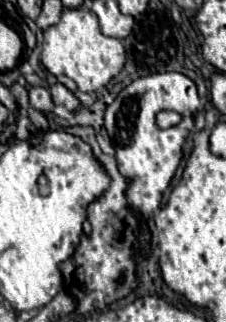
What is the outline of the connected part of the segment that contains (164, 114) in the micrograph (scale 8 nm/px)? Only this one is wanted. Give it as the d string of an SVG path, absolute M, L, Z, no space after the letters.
M161 111L161 113L157 113L157 125L159 125L161 129L173 127L173 125L177 125L177 123L179 123L179 117L177 117L175 111Z

